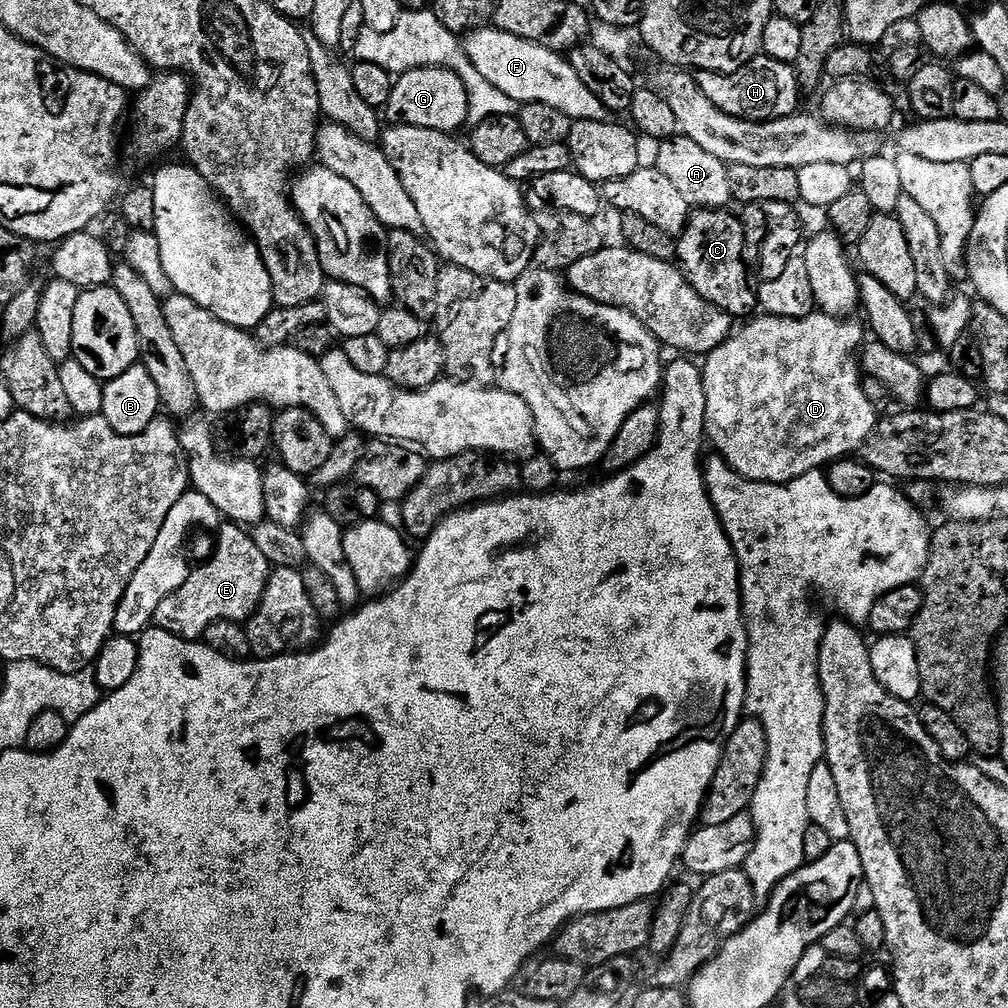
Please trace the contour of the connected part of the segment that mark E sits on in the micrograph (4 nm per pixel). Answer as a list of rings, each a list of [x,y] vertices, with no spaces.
[[[221,523],[216,536],[216,549],[201,568],[193,567],[186,582],[165,598],[154,610],[152,624],[183,640],[199,641],[206,626],[219,620],[247,621],[256,611],[266,588],[270,566],[254,546],[251,535],[241,525]]]

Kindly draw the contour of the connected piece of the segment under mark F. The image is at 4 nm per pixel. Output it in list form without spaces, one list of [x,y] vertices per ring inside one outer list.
[[[494,26],[480,28],[463,37],[464,53],[470,58],[474,70],[486,78],[486,82],[498,86],[502,94],[510,94],[517,105],[542,102],[562,110],[572,121],[606,120],[610,113],[602,98],[595,96],[589,88],[574,74],[567,59],[561,53],[551,52],[548,48],[538,46],[529,40],[514,38],[514,34],[498,31]]]

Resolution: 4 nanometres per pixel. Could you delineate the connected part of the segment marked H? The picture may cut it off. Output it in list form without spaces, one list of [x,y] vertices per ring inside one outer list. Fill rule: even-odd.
[[[763,54],[733,72],[696,72],[695,78],[702,94],[706,94],[718,110],[739,120],[781,120],[795,116],[802,97],[795,67]]]

